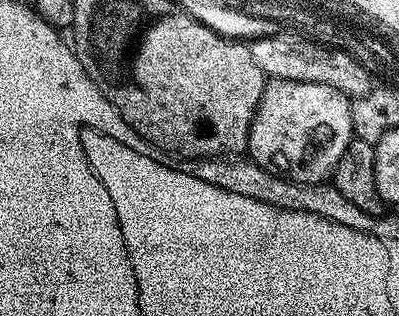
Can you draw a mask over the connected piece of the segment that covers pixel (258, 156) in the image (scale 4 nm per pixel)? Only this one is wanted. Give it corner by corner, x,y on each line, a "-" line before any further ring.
274,79
266,82
265,92
257,106
253,123
249,126
247,155
252,162
273,175
291,179
294,183
321,185
332,176
339,157
343,157
343,149
347,149
352,138
350,96
331,85

